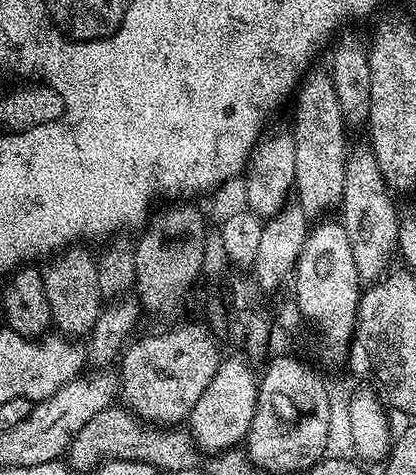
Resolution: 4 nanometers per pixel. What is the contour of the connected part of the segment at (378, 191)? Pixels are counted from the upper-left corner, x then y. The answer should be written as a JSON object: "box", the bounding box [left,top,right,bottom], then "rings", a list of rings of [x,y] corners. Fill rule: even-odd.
{"box":[340,143,398,283],"rings":[[[366,143],[355,149],[353,146],[346,154],[340,223],[346,228],[348,243],[352,243],[352,259],[356,259],[359,282],[373,283],[391,268],[390,260],[398,245],[398,213],[394,210],[393,199],[384,175],[380,175],[374,150]]]}

